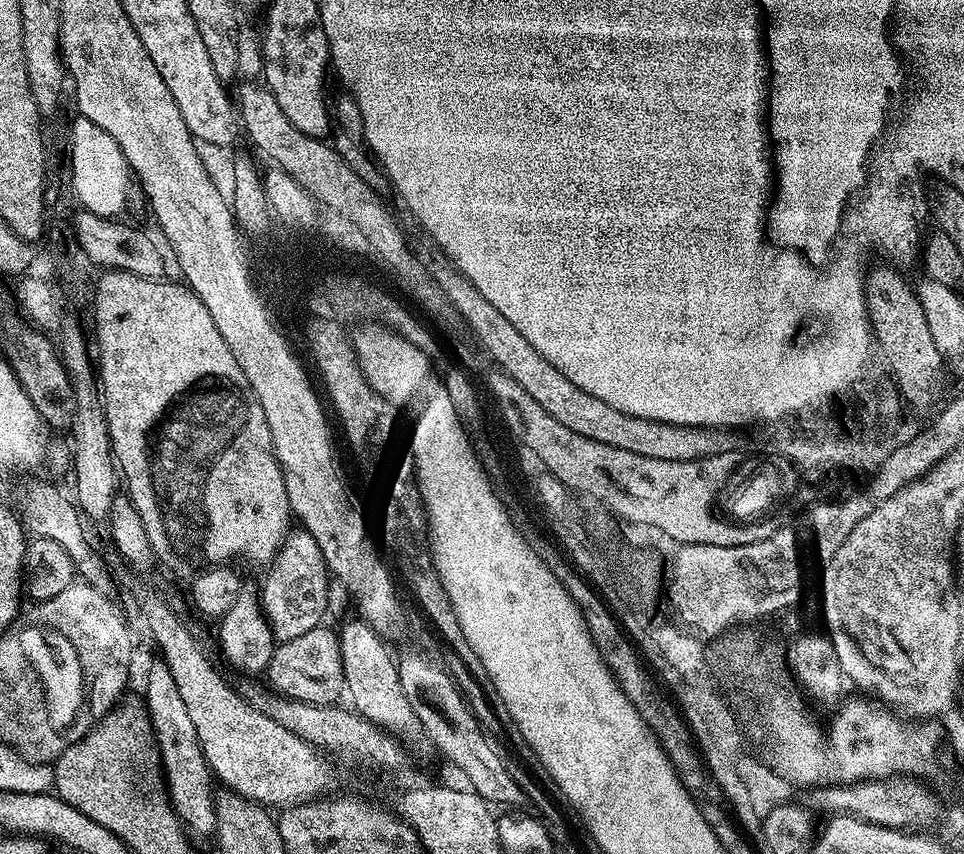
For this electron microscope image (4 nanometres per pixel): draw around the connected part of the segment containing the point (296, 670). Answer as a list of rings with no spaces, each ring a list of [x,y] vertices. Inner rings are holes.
[[[327,626],[311,628],[298,638],[277,643],[266,669],[267,687],[291,700],[306,704],[335,705],[345,691],[340,637]]]

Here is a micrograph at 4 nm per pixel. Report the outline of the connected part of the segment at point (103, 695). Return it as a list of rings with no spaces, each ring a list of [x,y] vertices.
[[[80,580],[76,584],[67,583],[56,596],[39,601],[33,605],[31,623],[52,628],[70,642],[79,660],[83,681],[88,687],[90,704],[92,700],[93,717],[100,717],[109,711],[120,698],[118,697],[126,682],[126,640],[122,633],[110,630],[103,608],[90,600],[92,589]]]

